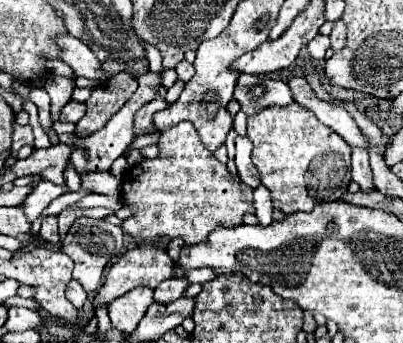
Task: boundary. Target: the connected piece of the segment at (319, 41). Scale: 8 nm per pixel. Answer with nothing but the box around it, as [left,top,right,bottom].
[306,35,330,59]

